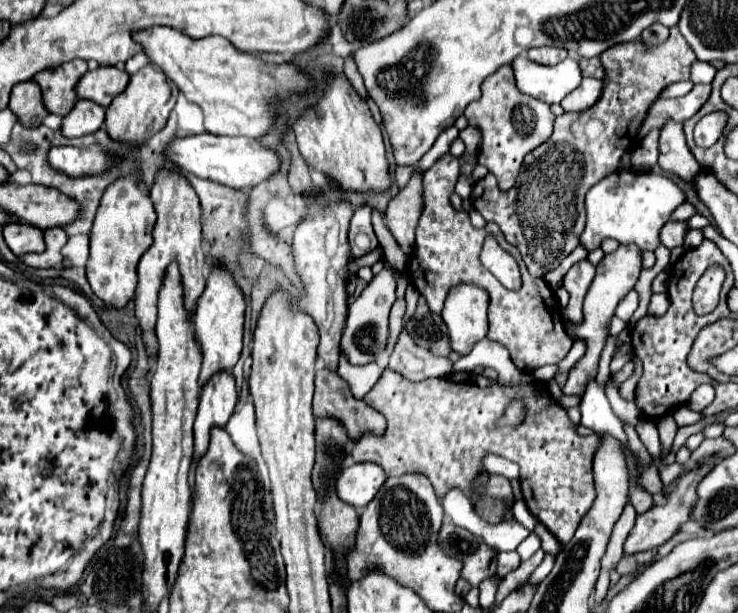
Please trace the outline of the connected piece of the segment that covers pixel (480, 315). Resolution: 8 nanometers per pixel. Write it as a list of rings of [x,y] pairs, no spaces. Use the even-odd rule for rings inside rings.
[[[465,284],[461,288],[453,288],[453,292],[449,292],[449,300],[445,300],[445,308],[443,308],[443,320],[449,328],[449,344],[451,350],[465,356],[471,352],[471,348],[485,338],[487,334],[487,304],[489,298],[485,296],[485,292],[481,292],[481,288],[473,288],[471,284]]]

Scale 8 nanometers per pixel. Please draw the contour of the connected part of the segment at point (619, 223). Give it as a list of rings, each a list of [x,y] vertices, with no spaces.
[[[619,170],[597,182],[585,196],[587,224],[579,238],[587,252],[601,246],[605,238],[613,238],[619,244],[635,244],[641,250],[655,250],[659,246],[659,230],[669,220],[669,214],[685,202],[679,186],[661,174],[633,174]]]

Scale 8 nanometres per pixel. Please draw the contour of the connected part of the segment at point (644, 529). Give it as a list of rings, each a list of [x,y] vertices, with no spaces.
[[[711,456],[711,458],[707,458],[701,466],[693,468],[687,476],[679,478],[677,484],[673,486],[673,490],[667,494],[667,504],[665,504],[665,506],[653,506],[649,512],[637,516],[637,524],[635,524],[633,532],[627,536],[625,546],[623,546],[623,554],[625,554],[625,556],[633,556],[633,554],[637,554],[637,552],[645,552],[645,550],[651,550],[651,548],[661,546],[663,542],[667,542],[667,540],[677,532],[677,528],[679,528],[683,522],[689,520],[689,508],[691,508],[693,500],[697,498],[697,496],[695,496],[695,488],[697,488],[697,484],[701,482],[701,478],[715,466],[715,462],[717,462],[719,458],[721,458],[721,456]]]

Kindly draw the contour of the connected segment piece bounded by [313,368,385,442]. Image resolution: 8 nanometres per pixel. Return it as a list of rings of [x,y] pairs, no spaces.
[[[321,368],[321,370],[315,372],[313,414],[315,414],[317,418],[325,418],[325,416],[339,418],[339,420],[343,422],[343,426],[347,428],[347,432],[349,432],[349,436],[351,436],[353,442],[355,442],[361,434],[367,434],[367,432],[371,432],[371,434],[381,434],[381,432],[385,430],[385,418],[383,418],[377,410],[373,410],[371,406],[367,406],[363,400],[353,398],[353,394],[351,394],[347,382],[345,382],[339,374],[335,374],[335,372],[327,370],[327,368]]]

